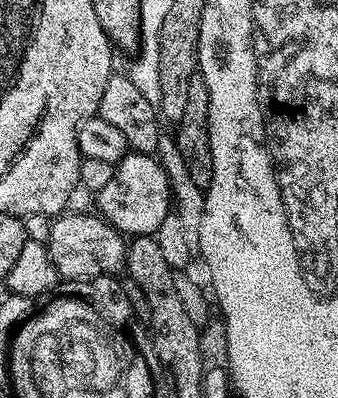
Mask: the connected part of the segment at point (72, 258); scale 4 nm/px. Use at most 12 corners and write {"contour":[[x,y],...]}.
{"contour":[[99,214],[51,221],[48,253],[61,281],[116,276],[129,241]]}

